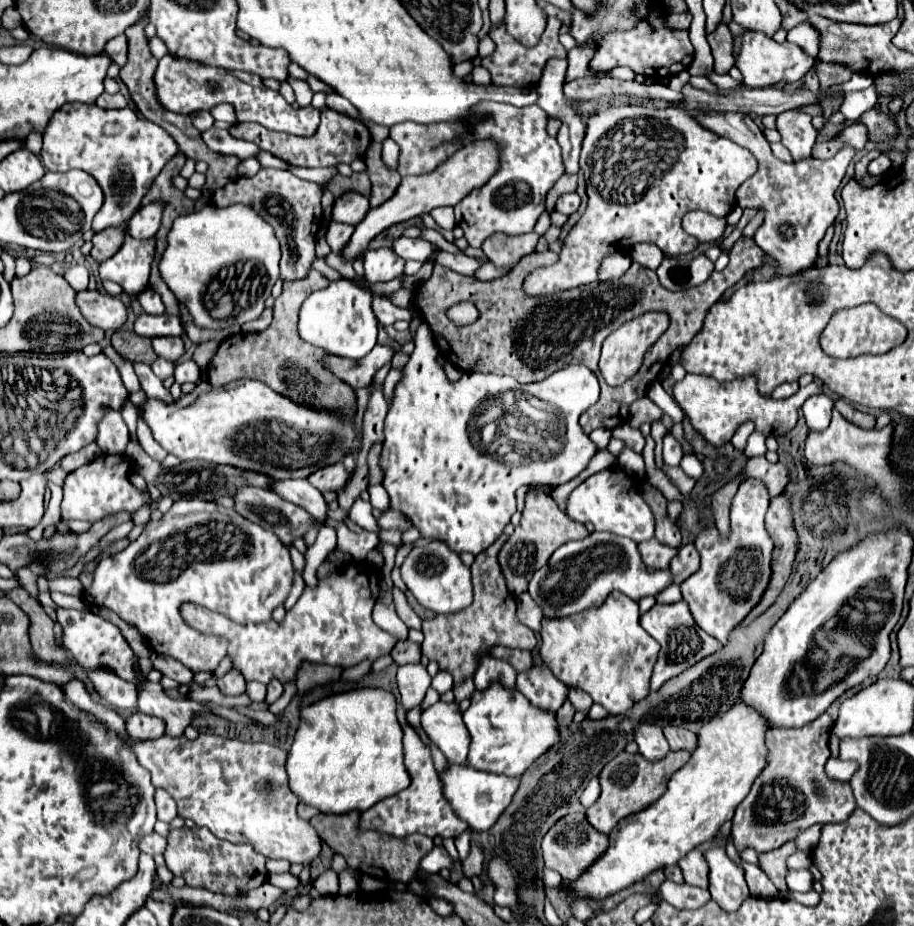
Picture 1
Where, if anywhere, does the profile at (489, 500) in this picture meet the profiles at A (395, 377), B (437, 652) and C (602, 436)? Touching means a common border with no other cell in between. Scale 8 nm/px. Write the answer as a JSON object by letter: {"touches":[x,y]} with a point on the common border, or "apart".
{"A":{"touches":[398,382]},"B":{"touches":[488,546]},"C":{"touches":[592,441]}}

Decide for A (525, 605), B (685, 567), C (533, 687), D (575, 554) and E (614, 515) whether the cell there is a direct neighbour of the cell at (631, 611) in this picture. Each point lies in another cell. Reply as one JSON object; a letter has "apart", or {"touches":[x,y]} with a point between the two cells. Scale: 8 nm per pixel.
{"A":{"touches":[540,625]},"B":"apart","C":{"touches":[556,676]},"D":{"touches":[593,606]},"E":"apart"}

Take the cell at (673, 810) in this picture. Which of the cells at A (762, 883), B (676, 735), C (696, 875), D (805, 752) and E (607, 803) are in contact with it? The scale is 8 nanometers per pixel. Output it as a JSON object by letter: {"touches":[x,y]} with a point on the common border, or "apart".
{"A":"apart","B":{"touches":[697,743]},"C":{"touches":[689,852]},"D":{"touches":[759,775]},"E":{"touches":[655,801]}}

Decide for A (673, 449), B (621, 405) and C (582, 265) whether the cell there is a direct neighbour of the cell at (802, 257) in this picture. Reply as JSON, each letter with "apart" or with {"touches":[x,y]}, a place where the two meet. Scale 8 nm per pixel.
{"A":"apart","B":{"touches":[763,250]},"C":{"touches":[739,146]}}

